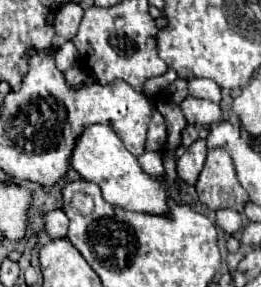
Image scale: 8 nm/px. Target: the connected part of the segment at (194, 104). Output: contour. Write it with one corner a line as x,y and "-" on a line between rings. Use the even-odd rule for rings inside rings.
187,96
179,104
179,108
181,108
183,116
187,118
187,122
193,126
211,126
213,122
221,120
221,108
219,108
219,104
215,104
211,100

